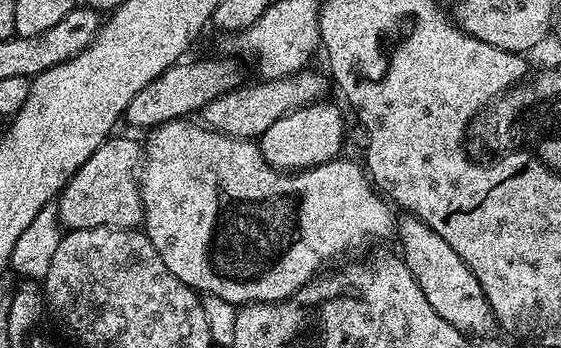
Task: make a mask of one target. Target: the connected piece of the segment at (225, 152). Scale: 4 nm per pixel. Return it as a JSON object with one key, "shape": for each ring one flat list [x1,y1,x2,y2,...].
{"shape":[[182,118,168,120,148,133,149,141,143,144,143,163,139,168,139,185,144,212,143,231,145,237,159,250,159,258,163,258,163,266,179,278,188,288,205,296,218,296,234,306,244,306,254,302,276,302,293,296,300,288,309,283,322,271,324,264,353,252,364,240,385,240,395,232,394,209,387,203,386,197,375,187,360,163,346,158,329,160,325,164,317,164,314,168,304,168,302,172,278,172,263,158,260,147,252,140,240,140,234,136,225,136,222,132,214,132,204,123,192,124,192,119]]}

